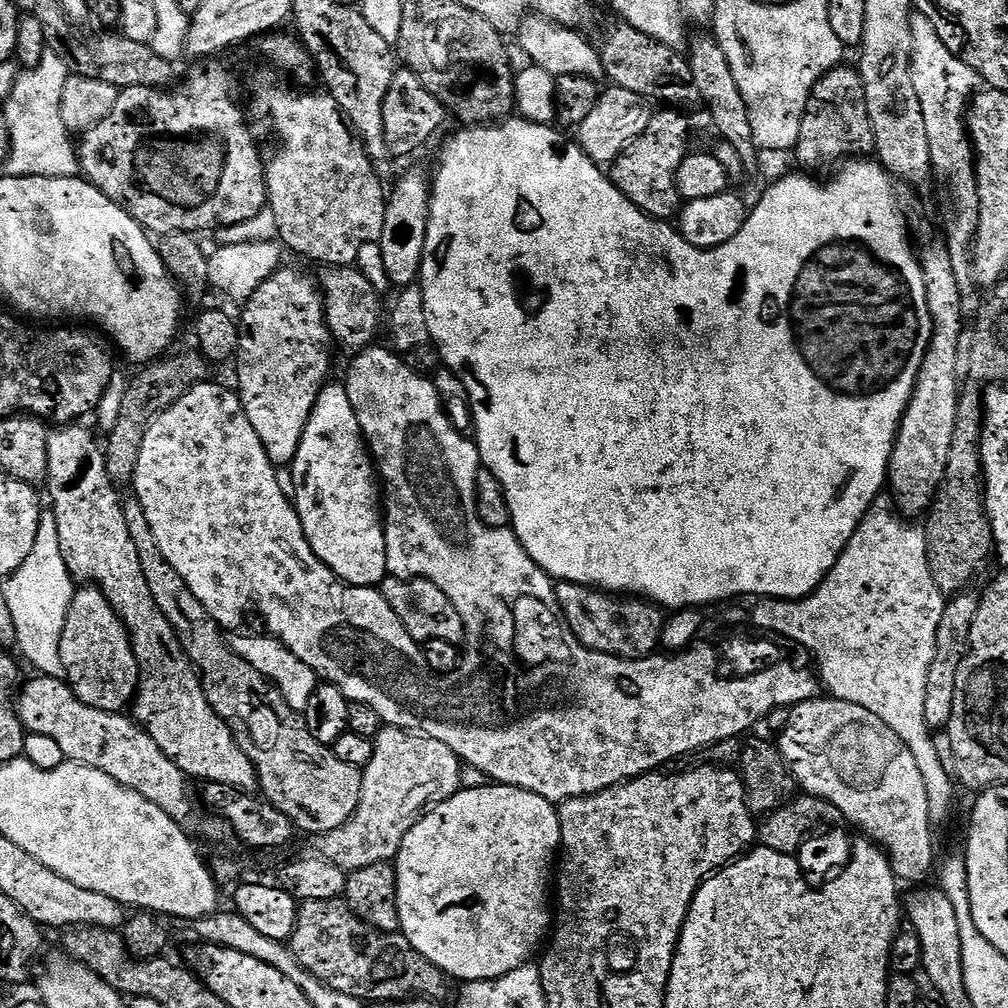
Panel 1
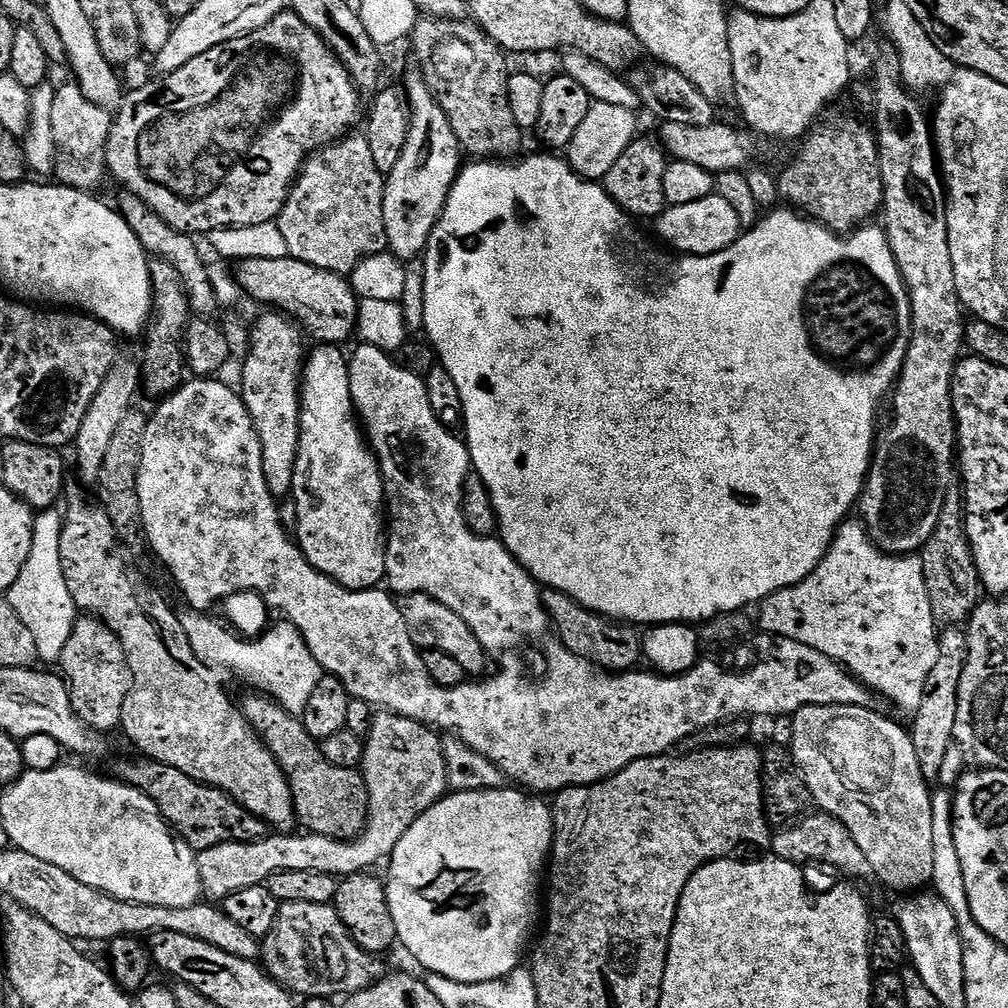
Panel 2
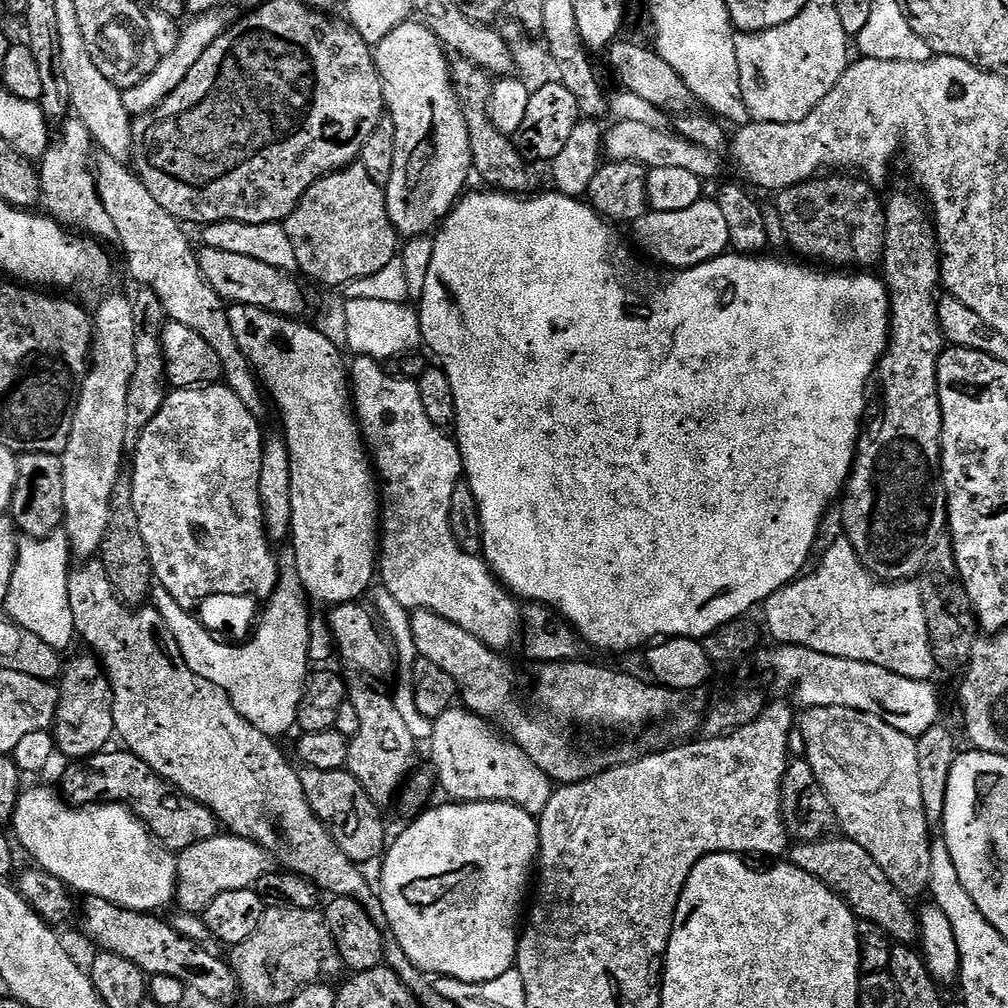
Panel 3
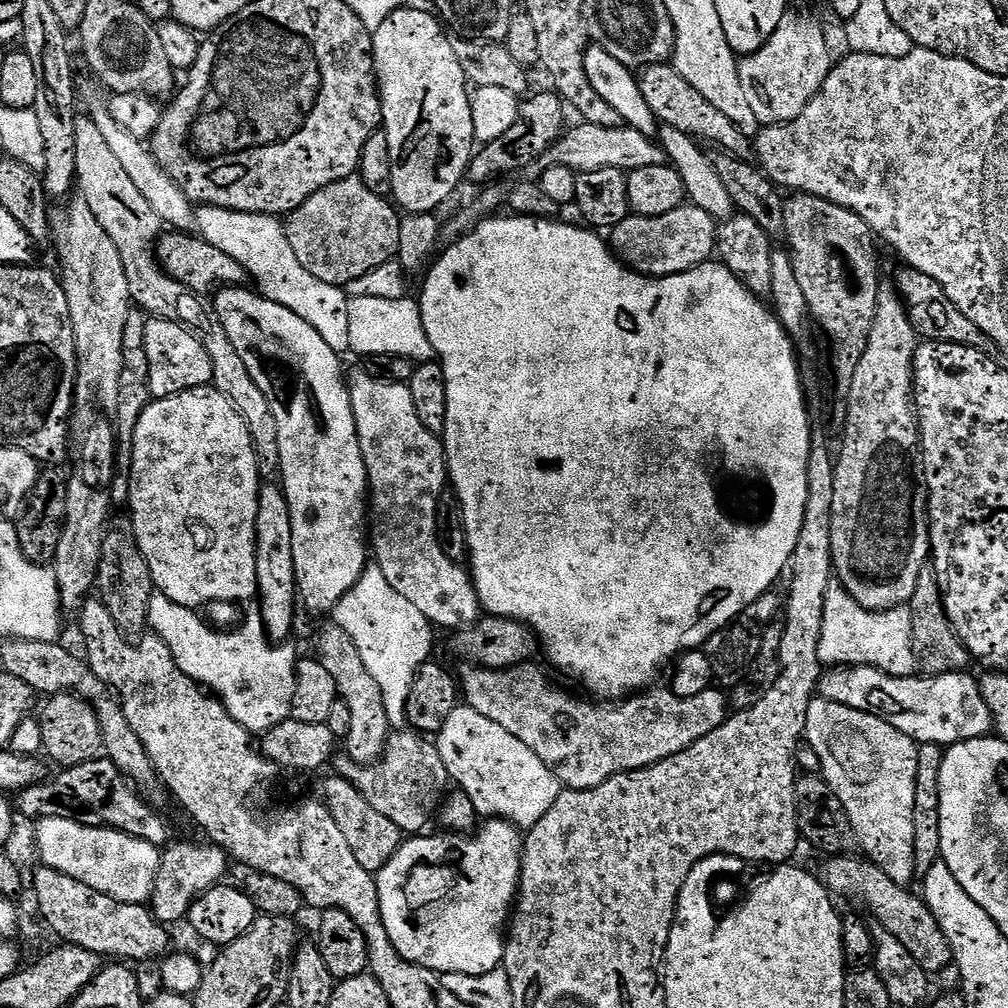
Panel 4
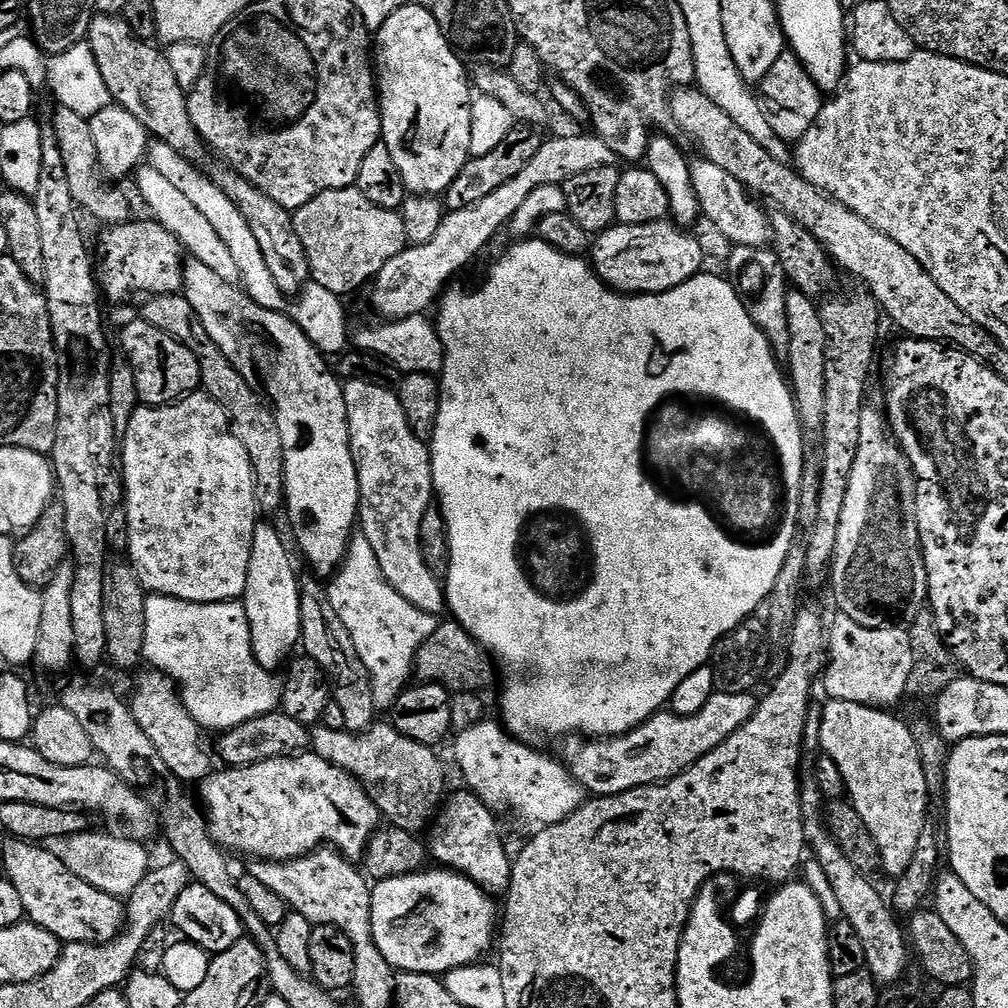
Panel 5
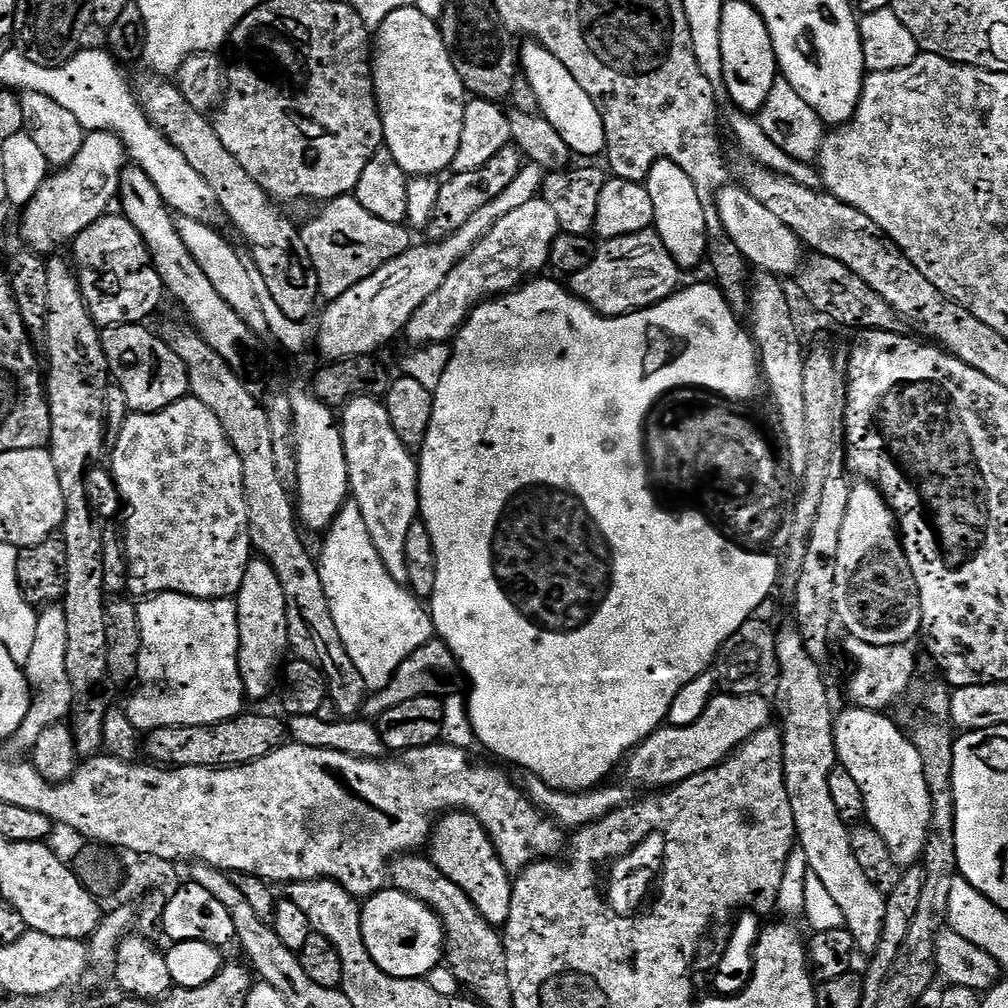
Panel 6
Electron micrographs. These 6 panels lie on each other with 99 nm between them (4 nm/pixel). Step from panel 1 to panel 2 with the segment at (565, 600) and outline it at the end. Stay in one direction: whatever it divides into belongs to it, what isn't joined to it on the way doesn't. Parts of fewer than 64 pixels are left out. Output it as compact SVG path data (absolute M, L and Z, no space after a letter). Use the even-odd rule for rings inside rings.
M551 590L543 593L544 608L552 618L552 626L560 641L578 658L605 672L631 672L642 660L642 636L633 625L609 620L582 606L570 594Z

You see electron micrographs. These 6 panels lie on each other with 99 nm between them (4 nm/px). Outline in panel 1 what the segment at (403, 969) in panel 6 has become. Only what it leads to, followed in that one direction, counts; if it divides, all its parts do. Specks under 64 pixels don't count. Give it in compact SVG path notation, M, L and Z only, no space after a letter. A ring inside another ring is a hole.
M489 782L484 788L465 788L455 792L450 799L435 808L428 809L420 821L406 834L400 847L400 853L395 858L396 889L398 890L398 918L400 919L400 932L408 939L410 946L422 958L426 958L445 977L459 982L475 980L497 980L500 976L510 973L516 967L529 963L532 951L545 943L550 929L554 924L554 912L550 907L550 889L554 884L554 865L558 860L560 847L560 813L553 801L542 798L530 790L515 788L509 784Z

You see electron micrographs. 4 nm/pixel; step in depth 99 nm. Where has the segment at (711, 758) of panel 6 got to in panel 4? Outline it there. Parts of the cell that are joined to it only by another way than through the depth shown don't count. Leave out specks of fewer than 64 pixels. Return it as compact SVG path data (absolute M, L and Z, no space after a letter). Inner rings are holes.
M529 662L502 670L464 666L458 672L458 683L465 705L483 717L498 722L507 733L514 734L519 741L530 746L530 750L534 750L534 754L538 754L538 758L550 766L565 789L597 788L618 774L649 768L674 754L682 754L682 750L694 746L698 738L706 738L706 734L718 730L718 726L727 722L730 715L729 693L716 686L706 689L702 694L694 694L694 698L681 698L672 692L671 687L656 686L619 702L597 702L592 698L583 700L580 696L567 696L558 685L548 681L549 669L539 668L538 665Z

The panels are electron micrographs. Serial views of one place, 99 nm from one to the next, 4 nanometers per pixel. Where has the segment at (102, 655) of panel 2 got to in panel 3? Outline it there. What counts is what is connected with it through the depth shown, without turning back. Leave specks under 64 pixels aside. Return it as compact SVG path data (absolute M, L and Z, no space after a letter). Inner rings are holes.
M91 654L67 661L58 681L60 701L56 711L54 739L57 753L69 756L69 761L85 760L96 752L105 751L116 736L114 726L114 694L104 665Z

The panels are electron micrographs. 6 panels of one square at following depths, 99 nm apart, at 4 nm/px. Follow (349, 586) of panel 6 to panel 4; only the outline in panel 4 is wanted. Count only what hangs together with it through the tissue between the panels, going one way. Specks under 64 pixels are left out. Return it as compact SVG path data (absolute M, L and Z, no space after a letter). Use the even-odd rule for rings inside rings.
M375 562L369 563L355 587L336 603L334 620L346 634L354 637L366 670L370 670L374 682L378 682L378 690L382 690L389 721L396 722L399 716L401 719L408 707L414 678L420 667L429 663L433 623L390 586Z

